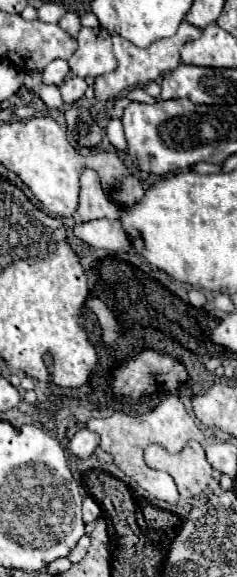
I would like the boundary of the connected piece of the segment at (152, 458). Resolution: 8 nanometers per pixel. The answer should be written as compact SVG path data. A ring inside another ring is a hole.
M189 441L177 455L169 455L163 447L149 445L145 449L145 463L153 469L167 471L177 481L181 497L195 497L203 493L213 471L205 459L201 443L197 441Z

